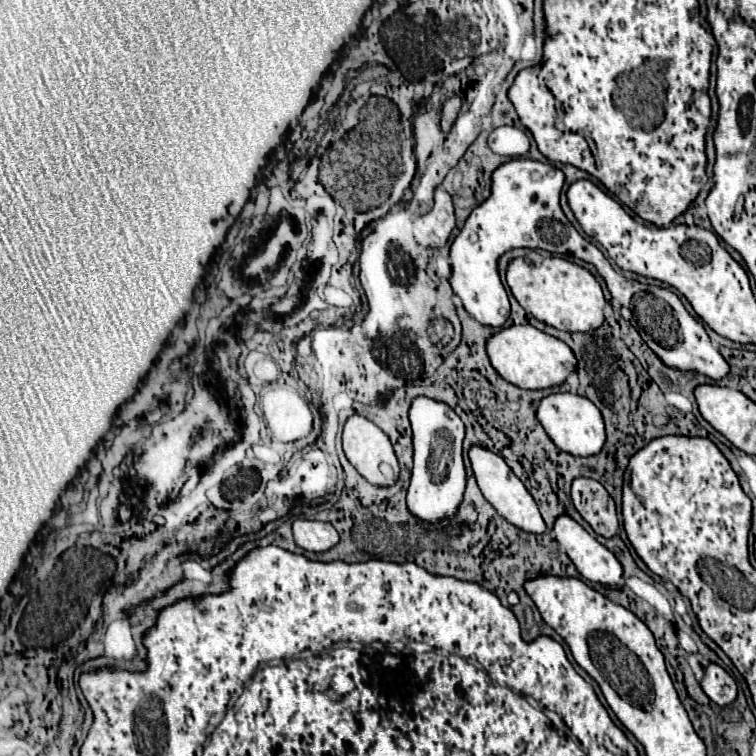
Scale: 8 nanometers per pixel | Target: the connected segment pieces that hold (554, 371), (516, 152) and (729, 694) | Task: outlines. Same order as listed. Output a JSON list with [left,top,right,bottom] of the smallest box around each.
[[486,324,576,390],[488,126,530,156],[700,664,736,708]]

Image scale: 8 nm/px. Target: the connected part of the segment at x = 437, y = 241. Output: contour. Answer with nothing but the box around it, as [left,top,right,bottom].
[414,186,454,248]

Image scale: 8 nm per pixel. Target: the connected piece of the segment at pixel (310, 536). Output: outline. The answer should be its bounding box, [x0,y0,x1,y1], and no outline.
[292,520,340,552]

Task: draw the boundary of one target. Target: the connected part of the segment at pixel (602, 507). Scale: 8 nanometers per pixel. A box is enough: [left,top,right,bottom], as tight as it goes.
[572,478,618,538]

